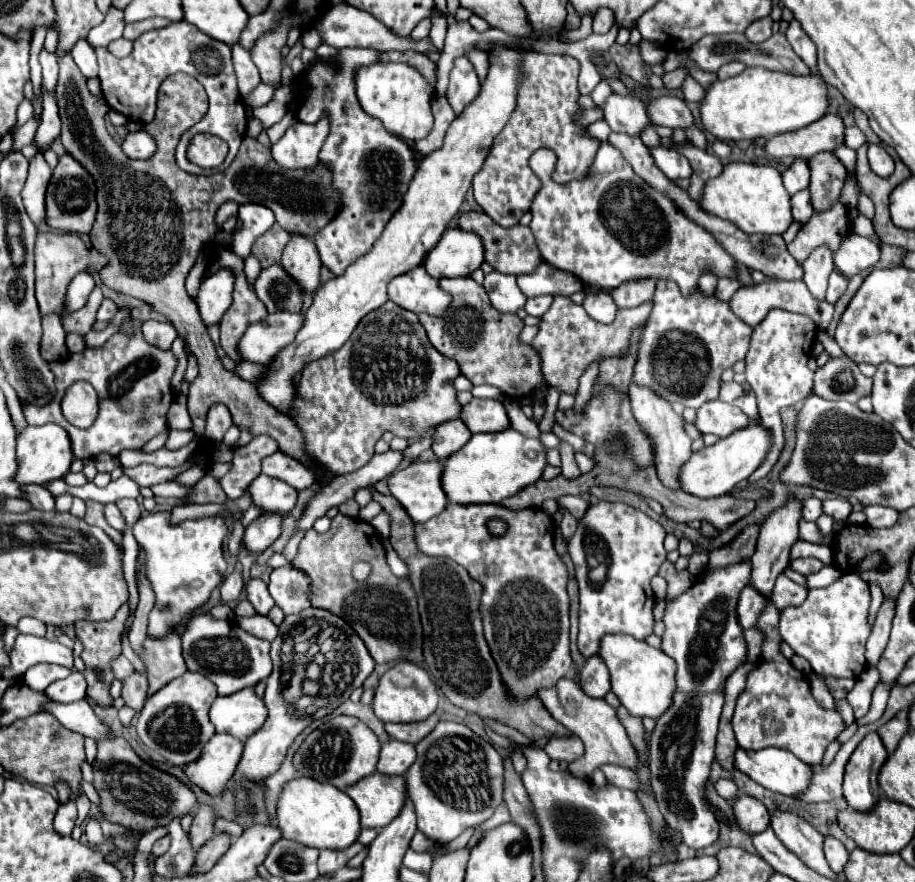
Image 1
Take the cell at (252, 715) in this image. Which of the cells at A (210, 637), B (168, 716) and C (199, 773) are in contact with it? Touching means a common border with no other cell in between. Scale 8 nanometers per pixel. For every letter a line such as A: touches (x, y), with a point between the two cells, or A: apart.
A: touches (236, 692)
B: touches (209, 717)
C: touches (232, 735)

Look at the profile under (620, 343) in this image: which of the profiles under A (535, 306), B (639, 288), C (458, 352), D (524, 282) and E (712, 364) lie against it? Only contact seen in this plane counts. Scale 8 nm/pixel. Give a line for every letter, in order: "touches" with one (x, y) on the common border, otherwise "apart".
A: touches (548, 308)
B: touches (636, 306)
C: touches (540, 362)
D: touches (561, 295)
E: touches (650, 312)

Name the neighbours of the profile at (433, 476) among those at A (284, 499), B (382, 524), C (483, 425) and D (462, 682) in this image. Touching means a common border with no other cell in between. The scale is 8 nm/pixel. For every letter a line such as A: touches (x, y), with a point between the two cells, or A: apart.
A: apart
B: apart
C: apart
D: touches (403, 508)

